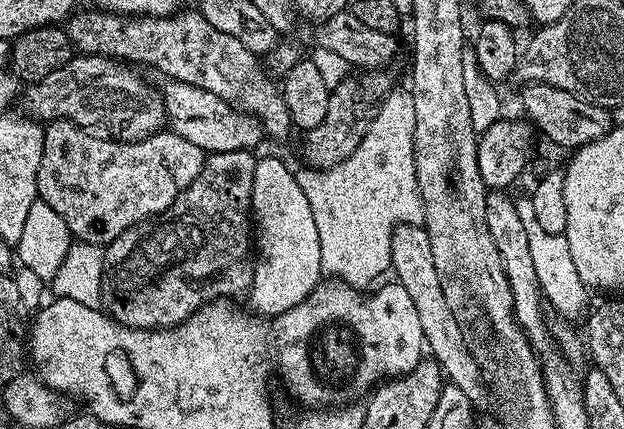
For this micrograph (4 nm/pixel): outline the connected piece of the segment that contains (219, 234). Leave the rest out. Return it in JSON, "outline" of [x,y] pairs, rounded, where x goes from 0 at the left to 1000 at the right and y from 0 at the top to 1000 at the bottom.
{"outline":[[[364,350],[330,361],[322,403],[252,503],[226,513],[167,571],[160,716],[205,765],[279,765],[308,727],[345,699],[380,695],[405,667],[402,434],[413,366],[404,352]]]}

